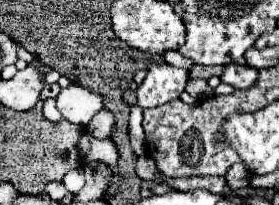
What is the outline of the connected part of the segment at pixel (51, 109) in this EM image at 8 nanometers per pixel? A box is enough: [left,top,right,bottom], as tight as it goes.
[42,99,62,121]

